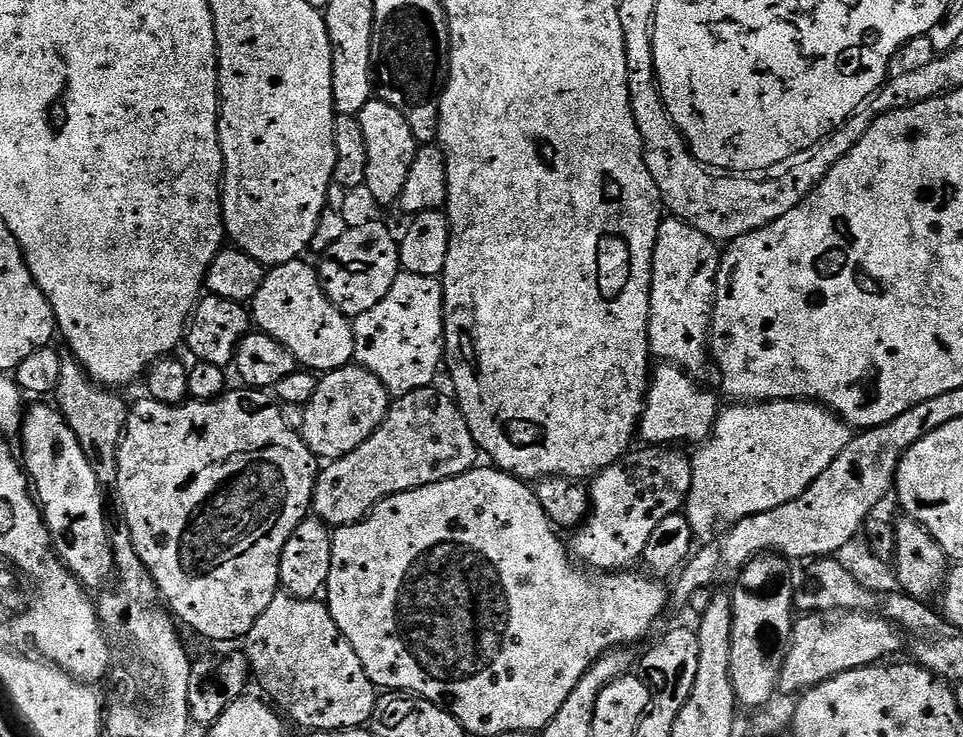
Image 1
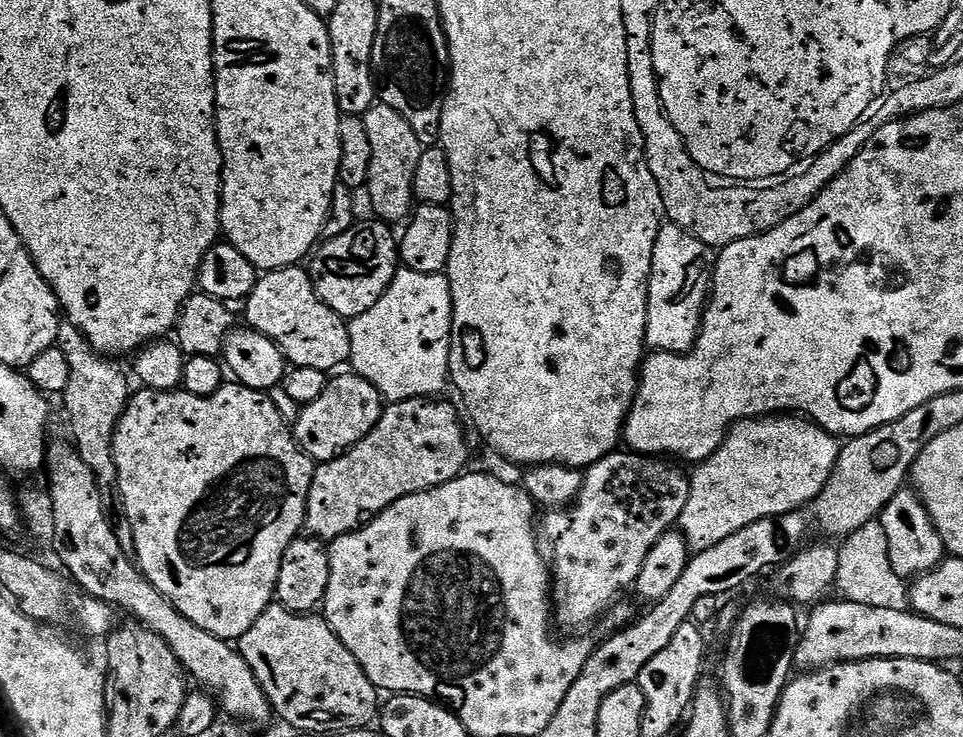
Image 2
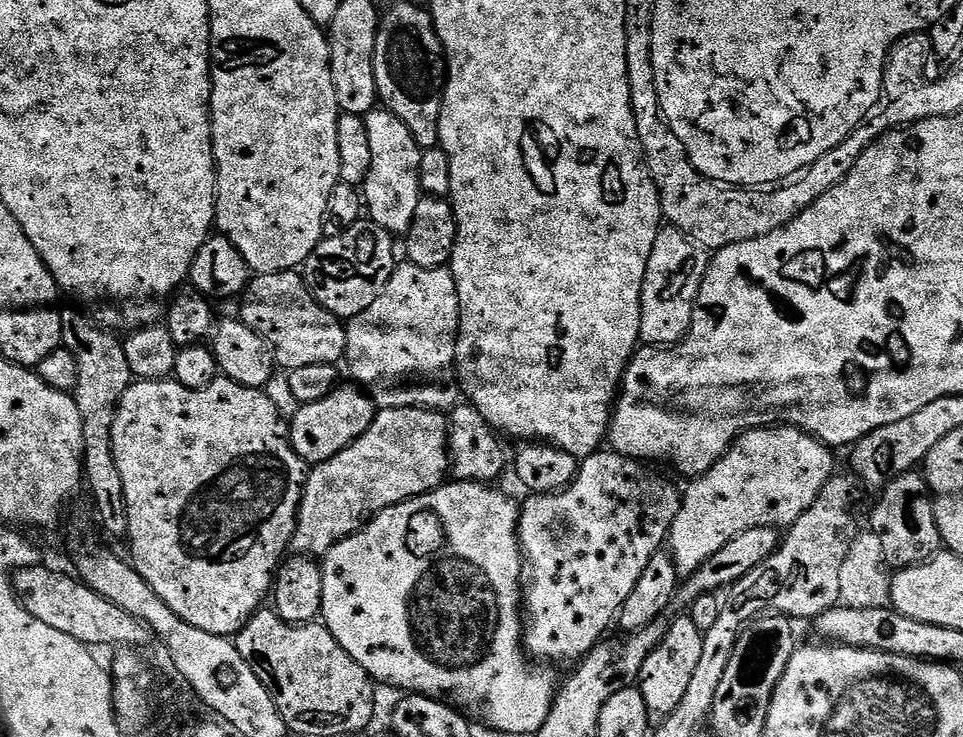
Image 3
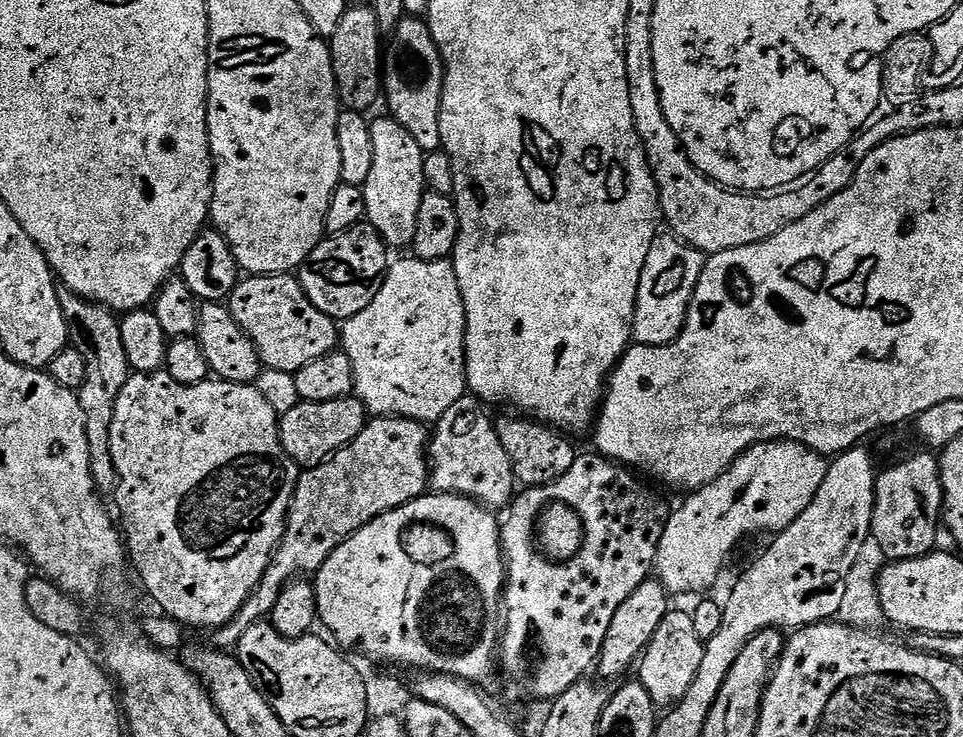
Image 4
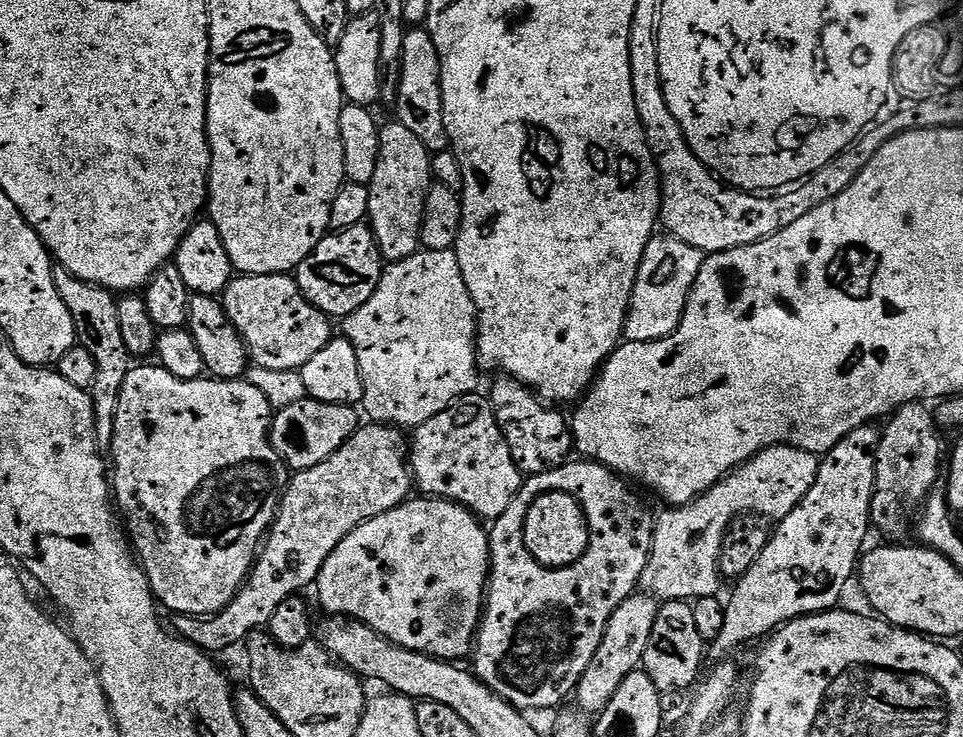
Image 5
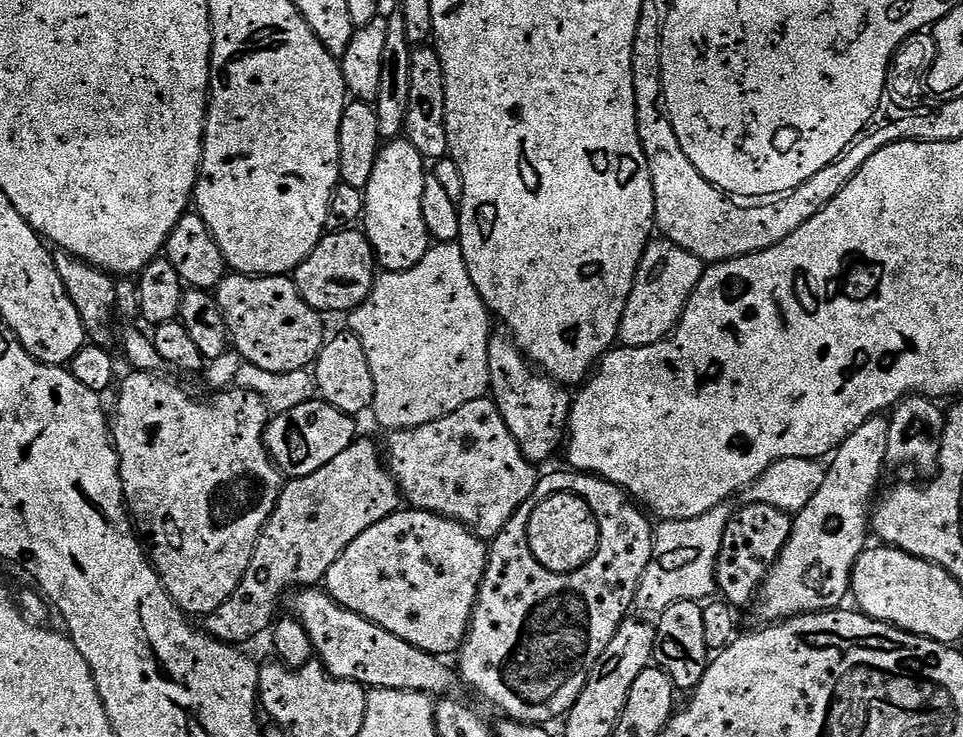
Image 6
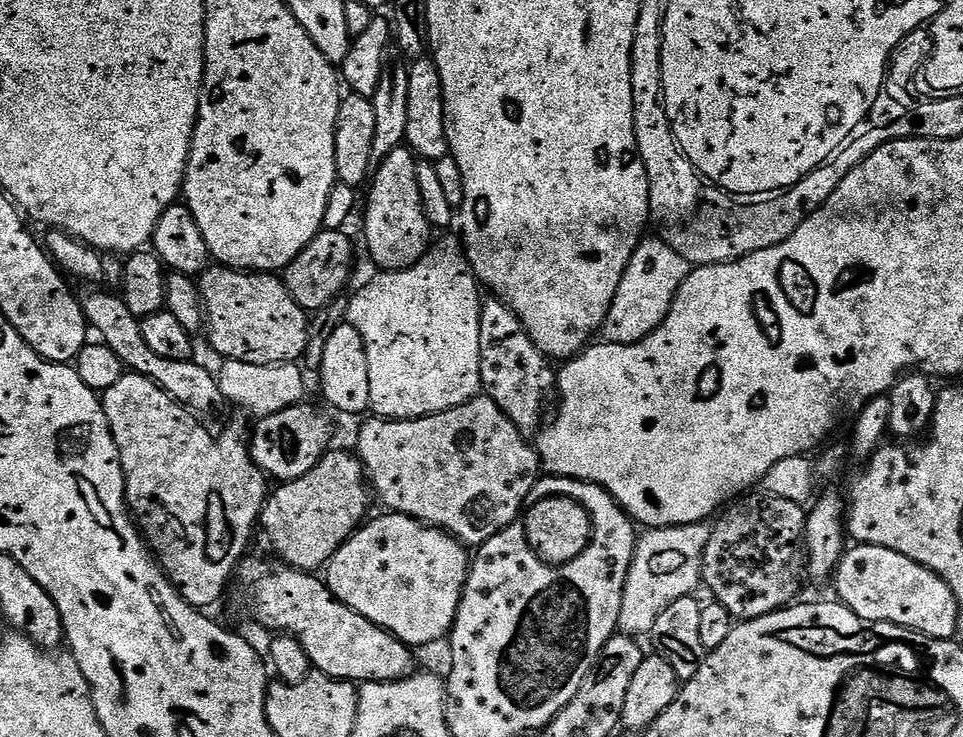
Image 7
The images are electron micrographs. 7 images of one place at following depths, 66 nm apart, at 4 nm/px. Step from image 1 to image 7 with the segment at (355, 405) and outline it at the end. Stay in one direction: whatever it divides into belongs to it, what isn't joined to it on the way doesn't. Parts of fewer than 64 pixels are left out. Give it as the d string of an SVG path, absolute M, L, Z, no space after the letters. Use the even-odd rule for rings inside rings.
M301 402L278 414L263 417L250 435L252 461L273 481L287 482L302 478L302 474L314 470L316 463L329 451L332 424L314 405L308 403Z

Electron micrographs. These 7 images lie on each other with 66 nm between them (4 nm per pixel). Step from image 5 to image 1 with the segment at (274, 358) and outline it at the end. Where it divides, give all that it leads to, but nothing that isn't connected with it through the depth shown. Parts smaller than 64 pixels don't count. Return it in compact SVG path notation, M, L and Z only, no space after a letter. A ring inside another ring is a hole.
M301 258L275 265L265 275L258 294L250 302L250 315L259 331L282 342L282 346L296 356L297 365L323 374L353 363L356 343L352 320L330 302L320 283L319 271L306 261Z

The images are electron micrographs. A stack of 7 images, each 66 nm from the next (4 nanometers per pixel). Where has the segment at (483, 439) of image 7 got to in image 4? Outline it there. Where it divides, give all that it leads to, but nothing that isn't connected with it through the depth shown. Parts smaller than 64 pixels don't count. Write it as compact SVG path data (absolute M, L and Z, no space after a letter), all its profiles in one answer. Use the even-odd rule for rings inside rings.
M466 394L454 406L450 406L450 409L440 420L435 421L434 431L431 433L428 446L430 484L437 493L468 496L477 504L497 510L496 508L500 507L503 509L513 499L518 488L518 481L512 469L510 454L506 454L506 449L502 446L502 438L496 432L496 420L493 417L490 418L486 408L487 405L483 401Z

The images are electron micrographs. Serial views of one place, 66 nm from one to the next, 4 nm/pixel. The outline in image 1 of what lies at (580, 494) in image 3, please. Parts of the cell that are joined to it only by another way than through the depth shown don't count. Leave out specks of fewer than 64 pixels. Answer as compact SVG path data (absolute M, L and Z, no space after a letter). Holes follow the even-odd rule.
M672 446L638 448L591 481L592 511L575 529L572 544L570 540L571 555L600 574L635 569L641 563L650 534L654 534L658 524L671 512L681 511L690 494L692 461L680 453L683 451Z

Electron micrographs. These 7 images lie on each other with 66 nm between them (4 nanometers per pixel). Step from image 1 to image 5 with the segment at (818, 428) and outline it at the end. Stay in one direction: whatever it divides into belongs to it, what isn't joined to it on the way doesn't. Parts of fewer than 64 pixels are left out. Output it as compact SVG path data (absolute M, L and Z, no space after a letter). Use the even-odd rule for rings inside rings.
M775 444L773 448L764 448L753 460L748 460L735 468L723 480L710 490L703 492L697 500L691 500L689 504L681 504L673 507L668 512L659 513L656 520L656 533L652 539L652 553L648 559L648 565L644 571L642 588L645 593L656 597L657 601L667 602L670 600L683 600L695 602L704 596L717 595L721 590L720 583L720 551L724 545L724 535L737 516L755 514L767 518L772 522L779 522L790 514L810 494L810 486L818 478L821 457L813 452L791 448L785 444Z

